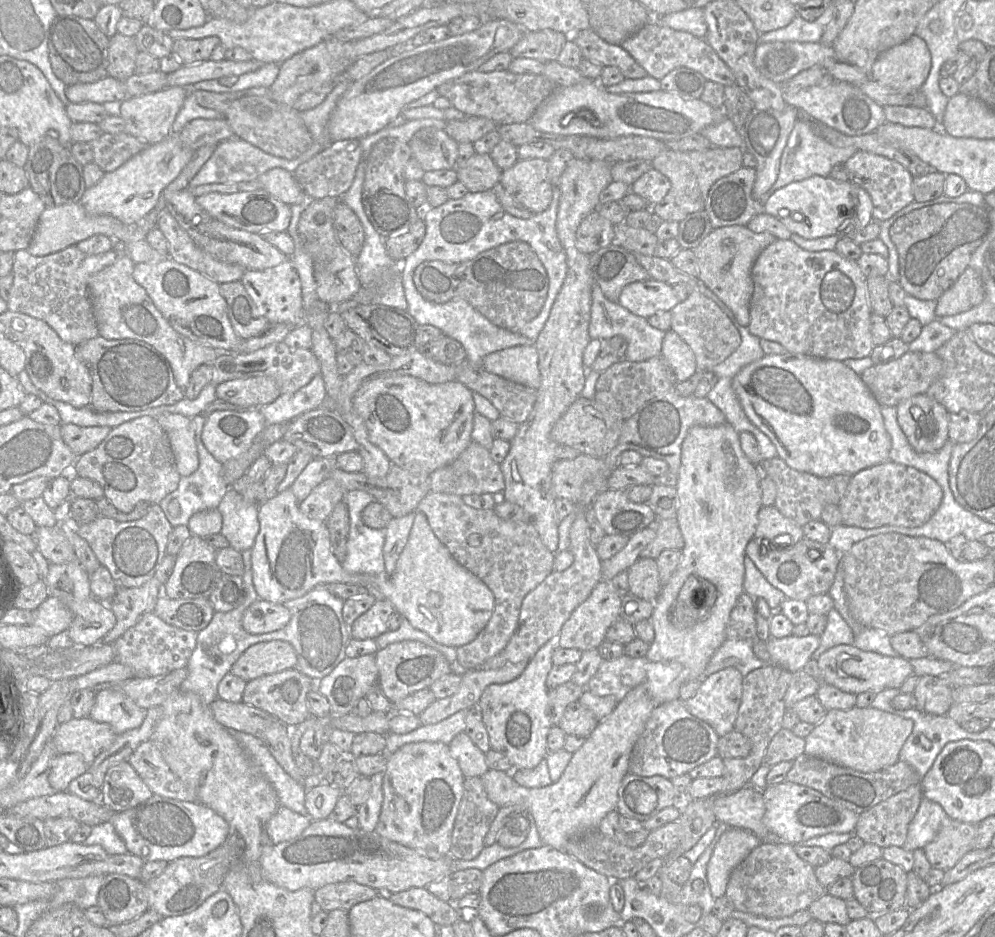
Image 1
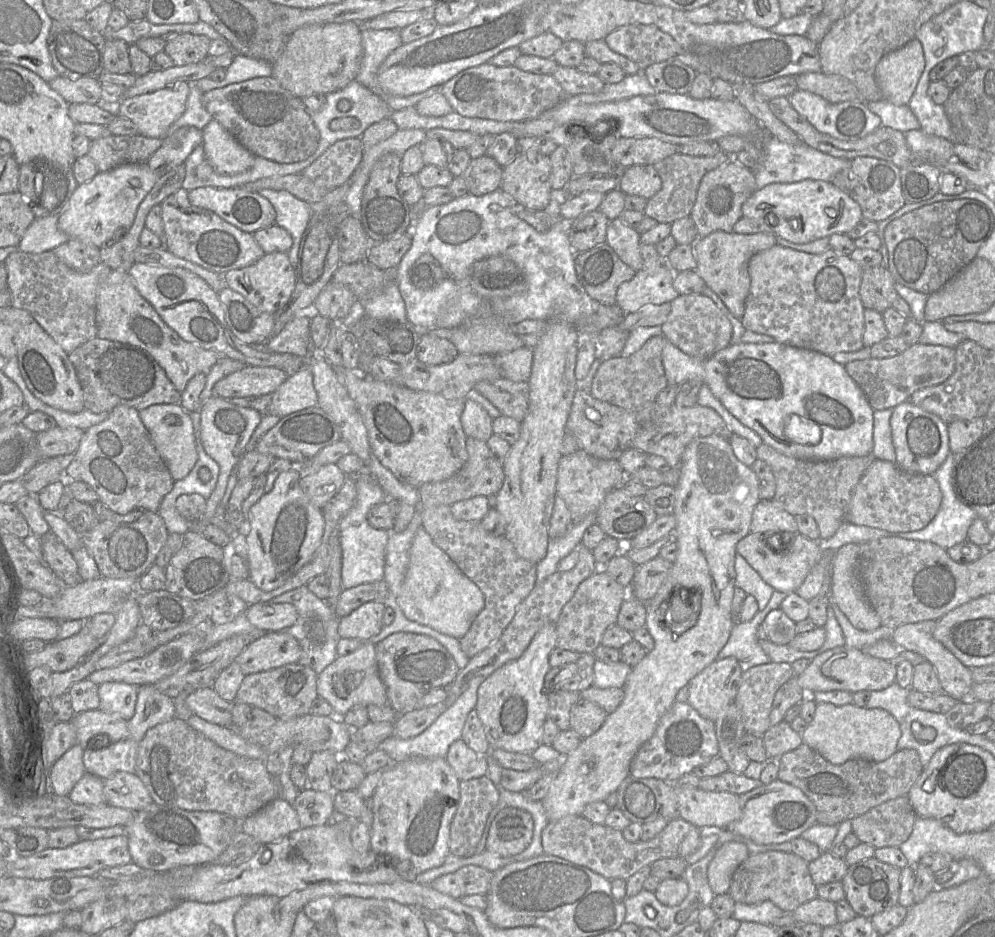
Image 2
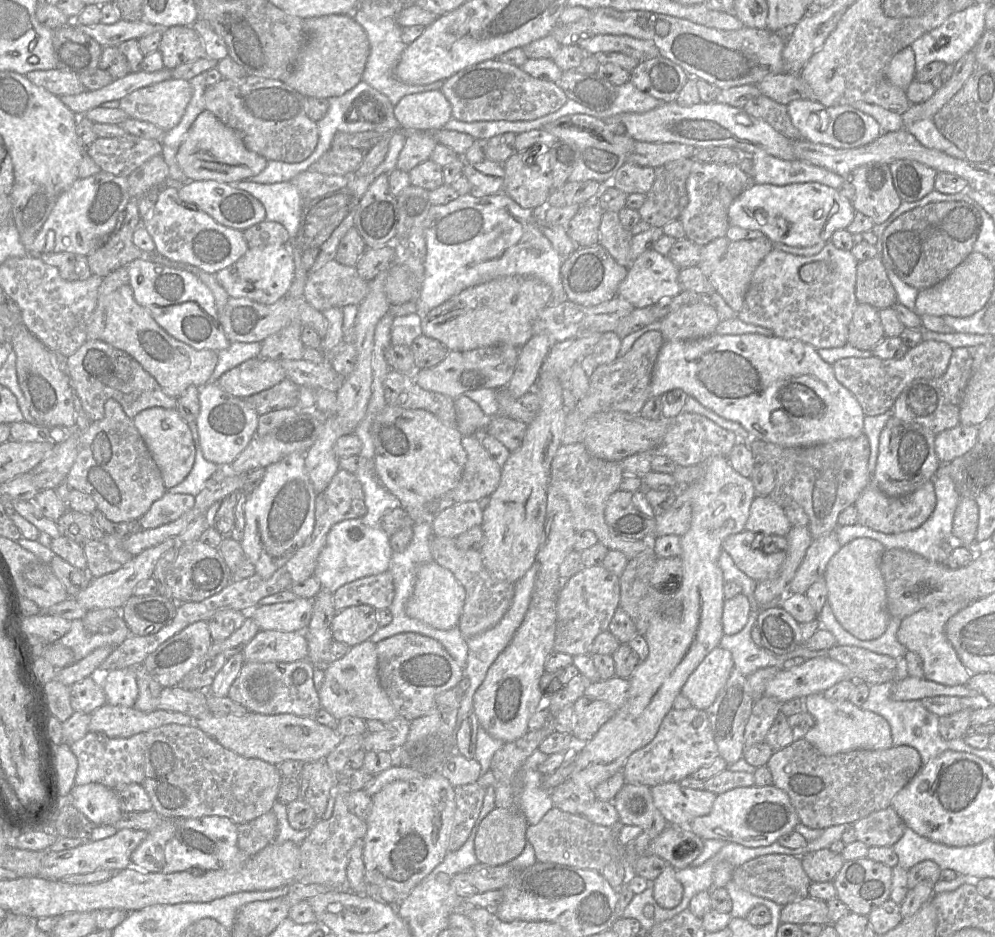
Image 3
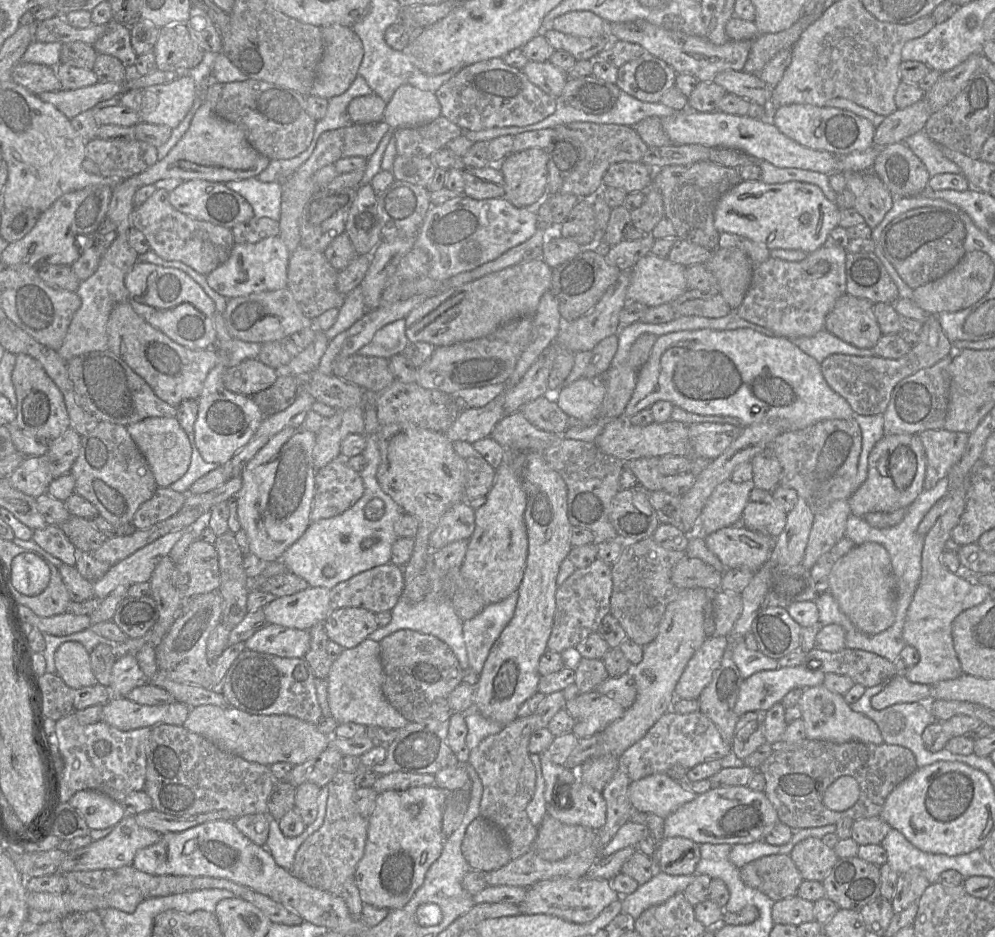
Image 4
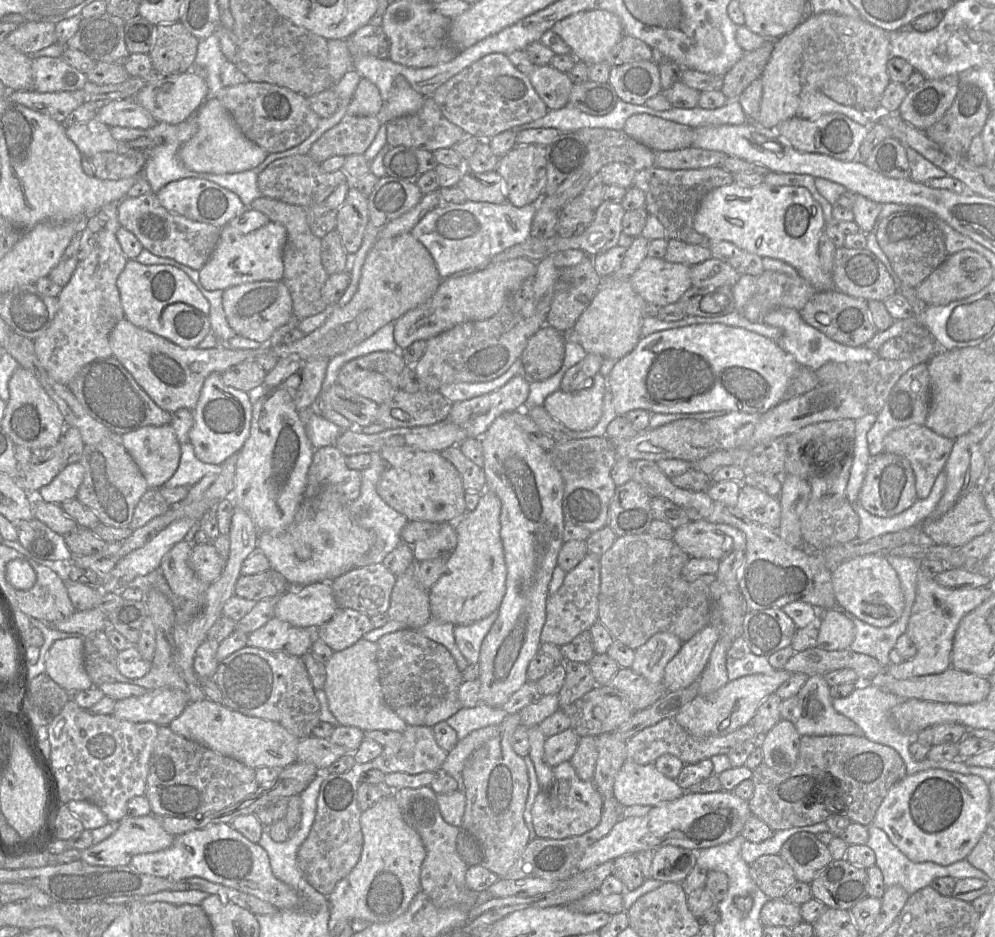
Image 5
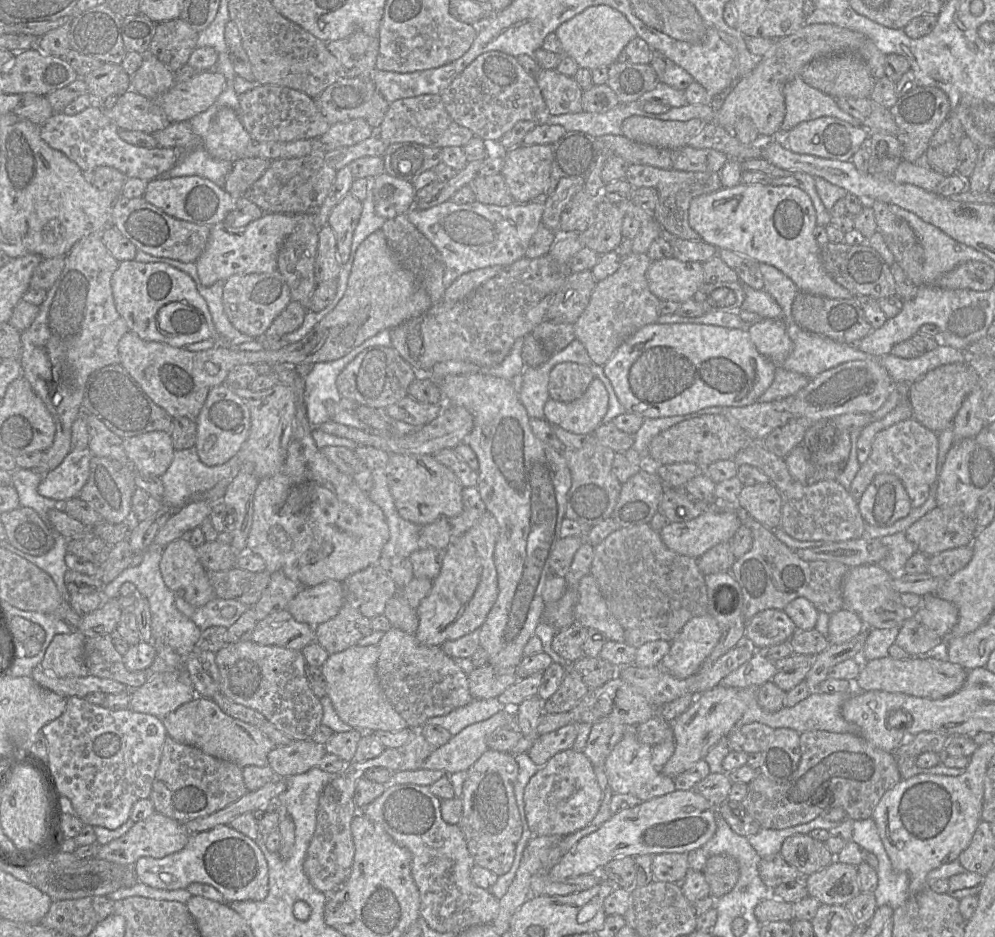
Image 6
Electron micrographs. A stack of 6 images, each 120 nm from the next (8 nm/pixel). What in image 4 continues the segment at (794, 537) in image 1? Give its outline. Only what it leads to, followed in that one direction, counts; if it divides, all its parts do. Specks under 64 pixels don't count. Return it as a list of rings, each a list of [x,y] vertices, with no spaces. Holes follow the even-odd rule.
[[[752,487],[748,502],[743,510],[741,524],[776,538],[787,522],[787,513],[773,498],[770,491]]]

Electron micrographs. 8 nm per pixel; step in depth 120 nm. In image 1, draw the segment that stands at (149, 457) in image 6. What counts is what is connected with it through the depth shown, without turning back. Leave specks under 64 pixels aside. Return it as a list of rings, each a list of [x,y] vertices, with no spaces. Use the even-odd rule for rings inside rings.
[[[162,413],[155,417],[166,432],[181,476],[191,475],[199,464],[198,451],[191,419],[174,413]]]

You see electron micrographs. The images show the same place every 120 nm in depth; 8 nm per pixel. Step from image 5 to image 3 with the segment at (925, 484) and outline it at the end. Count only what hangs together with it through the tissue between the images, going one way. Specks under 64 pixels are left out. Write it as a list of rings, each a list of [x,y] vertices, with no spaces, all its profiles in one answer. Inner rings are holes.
[[[957,425],[946,429],[935,436],[935,452],[941,464],[969,452],[978,441],[978,426]]]

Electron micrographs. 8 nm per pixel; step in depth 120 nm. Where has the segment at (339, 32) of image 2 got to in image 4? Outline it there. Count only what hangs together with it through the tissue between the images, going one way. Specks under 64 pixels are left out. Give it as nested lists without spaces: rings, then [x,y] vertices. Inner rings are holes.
[[[332,24],[322,29],[324,53],[310,95],[330,99],[344,93],[358,75],[364,56],[363,43],[351,27]]]

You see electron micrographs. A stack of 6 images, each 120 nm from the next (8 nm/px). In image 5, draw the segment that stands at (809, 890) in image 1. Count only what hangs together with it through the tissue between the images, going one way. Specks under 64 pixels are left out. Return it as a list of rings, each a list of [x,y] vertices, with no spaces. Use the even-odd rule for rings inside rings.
[[[780,854],[763,855],[749,865],[755,884],[770,898],[782,899],[797,882],[791,866]]]

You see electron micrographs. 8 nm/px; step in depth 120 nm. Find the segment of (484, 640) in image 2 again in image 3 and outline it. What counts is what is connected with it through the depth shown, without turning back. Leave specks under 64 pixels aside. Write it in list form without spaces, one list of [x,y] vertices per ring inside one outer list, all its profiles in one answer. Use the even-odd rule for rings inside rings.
[[[433,536],[431,539],[430,549],[433,556],[433,560],[440,566],[451,571],[455,576],[455,578],[458,580],[458,582],[465,589],[465,594],[466,594],[465,601],[459,619],[459,623],[457,625],[463,637],[466,640],[470,639],[474,636],[477,636],[493,628],[496,624],[498,624],[498,622],[502,619],[502,617],[505,615],[505,613],[508,611],[508,609],[511,606],[514,597],[515,584],[507,580],[496,577],[484,566],[482,561],[482,555],[479,550],[459,549],[456,546],[454,538]]]

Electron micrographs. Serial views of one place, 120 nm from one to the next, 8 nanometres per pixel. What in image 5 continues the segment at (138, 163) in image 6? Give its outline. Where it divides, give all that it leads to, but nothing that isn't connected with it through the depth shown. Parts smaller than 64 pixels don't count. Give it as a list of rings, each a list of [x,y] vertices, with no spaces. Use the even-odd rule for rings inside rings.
[[[97,118],[66,127],[66,135],[77,146],[85,159],[100,152],[123,154],[134,149],[117,142],[110,133],[110,127]]]

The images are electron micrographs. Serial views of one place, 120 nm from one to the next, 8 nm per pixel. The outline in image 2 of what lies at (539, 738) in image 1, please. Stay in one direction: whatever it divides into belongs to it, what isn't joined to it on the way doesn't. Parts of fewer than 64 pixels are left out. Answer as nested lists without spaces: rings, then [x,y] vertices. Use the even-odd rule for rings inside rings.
[[[548,624],[535,634],[521,657],[496,669],[479,686],[475,709],[491,748],[531,754],[543,744],[543,727],[548,718],[544,679],[551,668],[549,657],[555,647],[556,624]]]

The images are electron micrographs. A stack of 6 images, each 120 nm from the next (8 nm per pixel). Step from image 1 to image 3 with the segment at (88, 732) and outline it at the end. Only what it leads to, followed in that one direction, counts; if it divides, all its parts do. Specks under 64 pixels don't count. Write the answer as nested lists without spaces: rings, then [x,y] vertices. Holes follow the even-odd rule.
[[[105,703],[91,713],[88,731],[108,738],[127,738],[166,724],[194,725],[192,720],[180,712],[161,709],[143,712],[134,707]]]

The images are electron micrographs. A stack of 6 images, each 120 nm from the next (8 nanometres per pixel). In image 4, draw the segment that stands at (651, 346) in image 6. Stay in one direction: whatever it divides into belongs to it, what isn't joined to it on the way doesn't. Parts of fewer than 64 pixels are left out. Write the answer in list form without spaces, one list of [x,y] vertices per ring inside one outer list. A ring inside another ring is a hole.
[[[751,329],[683,330],[659,336],[647,362],[639,371],[623,417],[629,418],[659,400],[669,401],[675,407],[699,415],[735,417],[743,423],[743,427],[787,420],[789,430],[801,430],[819,421],[851,419],[855,415],[849,403],[827,384],[821,364],[814,358],[787,338],[767,337]]]

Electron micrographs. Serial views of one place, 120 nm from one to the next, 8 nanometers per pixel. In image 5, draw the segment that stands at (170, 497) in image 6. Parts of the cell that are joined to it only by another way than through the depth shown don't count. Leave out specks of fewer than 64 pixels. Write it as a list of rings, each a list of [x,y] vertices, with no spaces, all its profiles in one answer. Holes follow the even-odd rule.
[[[190,441],[180,444],[180,461],[174,475],[164,484],[167,488],[179,486],[191,487],[199,482],[204,476],[219,473],[222,464],[208,464],[201,462],[194,453]]]

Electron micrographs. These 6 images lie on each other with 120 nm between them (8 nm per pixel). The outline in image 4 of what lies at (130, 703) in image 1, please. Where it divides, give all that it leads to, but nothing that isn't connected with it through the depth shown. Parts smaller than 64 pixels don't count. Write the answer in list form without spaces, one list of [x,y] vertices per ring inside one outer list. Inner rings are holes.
[[[125,655],[118,658],[114,663],[109,690],[113,697],[126,697],[135,687],[145,682],[145,676],[139,667],[135,655]]]

